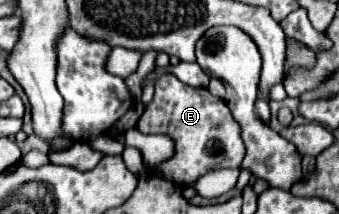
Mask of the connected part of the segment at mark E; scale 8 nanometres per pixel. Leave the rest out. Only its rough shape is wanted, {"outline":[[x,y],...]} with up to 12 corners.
{"outline":[[173,75],[137,121],[175,153],[153,173],[193,185],[245,147],[223,99]]}

